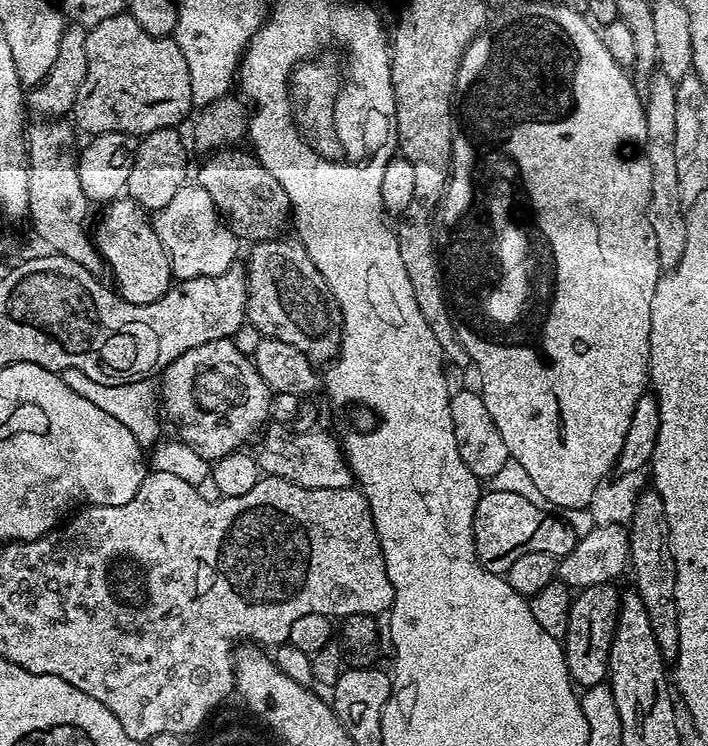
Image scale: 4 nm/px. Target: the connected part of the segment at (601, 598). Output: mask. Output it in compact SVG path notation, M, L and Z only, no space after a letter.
M615 583L591 585L588 588L579 589L572 597L570 606L570 622L566 622L566 634L563 638L564 657L568 663L568 672L572 675L573 685L581 689L593 688L605 683L609 679L608 659L612 649L612 639L616 633L616 623L620 617L621 589L616 589Z

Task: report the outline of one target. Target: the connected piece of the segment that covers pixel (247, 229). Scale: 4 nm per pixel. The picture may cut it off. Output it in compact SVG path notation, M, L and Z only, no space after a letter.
M228 148L225 150L217 151L212 155L209 155L212 157L210 157L201 166L198 172L198 180L196 180L197 185L199 187L202 187L209 194L211 201L214 202L215 204L215 208L219 210L221 217L224 217L226 219L226 223L228 227L230 228L231 232L235 234L238 240L253 244L253 243L260 243L266 240L277 239L281 235L280 230L284 229L285 226L288 226L289 222L291 221L291 208L289 206L289 199L288 197L286 197L286 192L282 190L281 187L278 186L278 180L274 178L274 176L270 174L270 172L266 170L265 167L261 166L259 160L255 157L255 155L248 153L247 151L245 151L246 153L240 152L240 150L241 149L238 148Z

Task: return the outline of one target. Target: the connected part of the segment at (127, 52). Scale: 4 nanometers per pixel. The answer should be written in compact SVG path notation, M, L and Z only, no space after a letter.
M127 14L114 16L110 18L106 18L105 21L98 22L97 25L89 27L87 29L88 37L86 38L86 62L88 65L86 66L86 82L82 82L82 90L78 90L78 98L76 99L76 106L74 109L74 117L76 116L75 123L88 131L88 134L99 134L101 132L121 132L122 134L126 134L127 136L134 136L137 138L143 138L148 135L149 132L153 132L154 130L162 130L163 128L176 128L179 125L179 120L183 118L184 115L187 114L188 111L193 111L194 105L192 102L192 95L190 94L190 69L186 66L186 58L182 58L182 50L178 50L178 46L176 45L175 39L169 38L167 36L151 36L150 34L146 34L146 30L142 30L142 26L138 26L138 22L134 22L134 18Z

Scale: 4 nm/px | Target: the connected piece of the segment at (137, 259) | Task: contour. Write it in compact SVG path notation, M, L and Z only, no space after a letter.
M117 198L103 212L104 220L97 222L96 232L94 228L94 243L100 249L100 258L107 271L112 271L112 276L116 279L115 291L131 304L149 304L162 298L172 287L174 277L172 259L160 241L155 223L146 215L145 209L131 198Z

